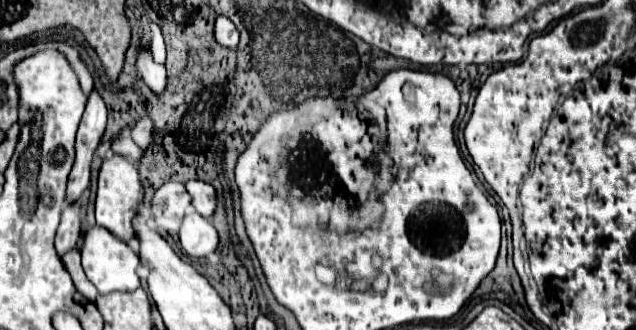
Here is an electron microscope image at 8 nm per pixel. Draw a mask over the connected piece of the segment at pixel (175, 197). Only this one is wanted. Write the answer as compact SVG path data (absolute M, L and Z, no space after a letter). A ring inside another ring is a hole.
M167 181L157 189L153 197L153 215L157 225L163 231L167 231L173 239L177 239L185 213L191 213L191 211L193 211L191 197L183 183Z

